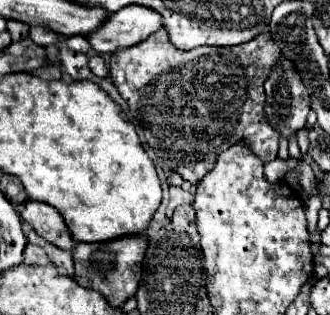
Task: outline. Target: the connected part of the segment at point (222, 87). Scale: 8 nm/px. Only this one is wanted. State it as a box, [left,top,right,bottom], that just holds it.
[110,29,280,183]

